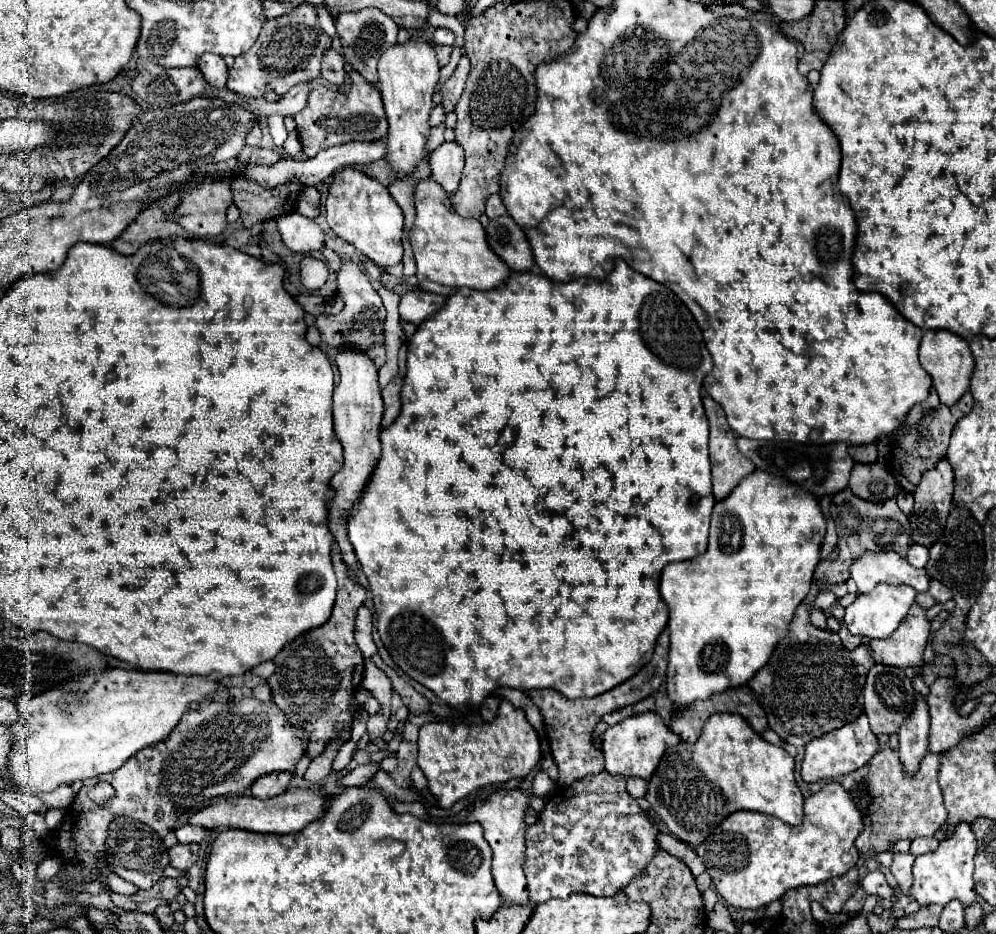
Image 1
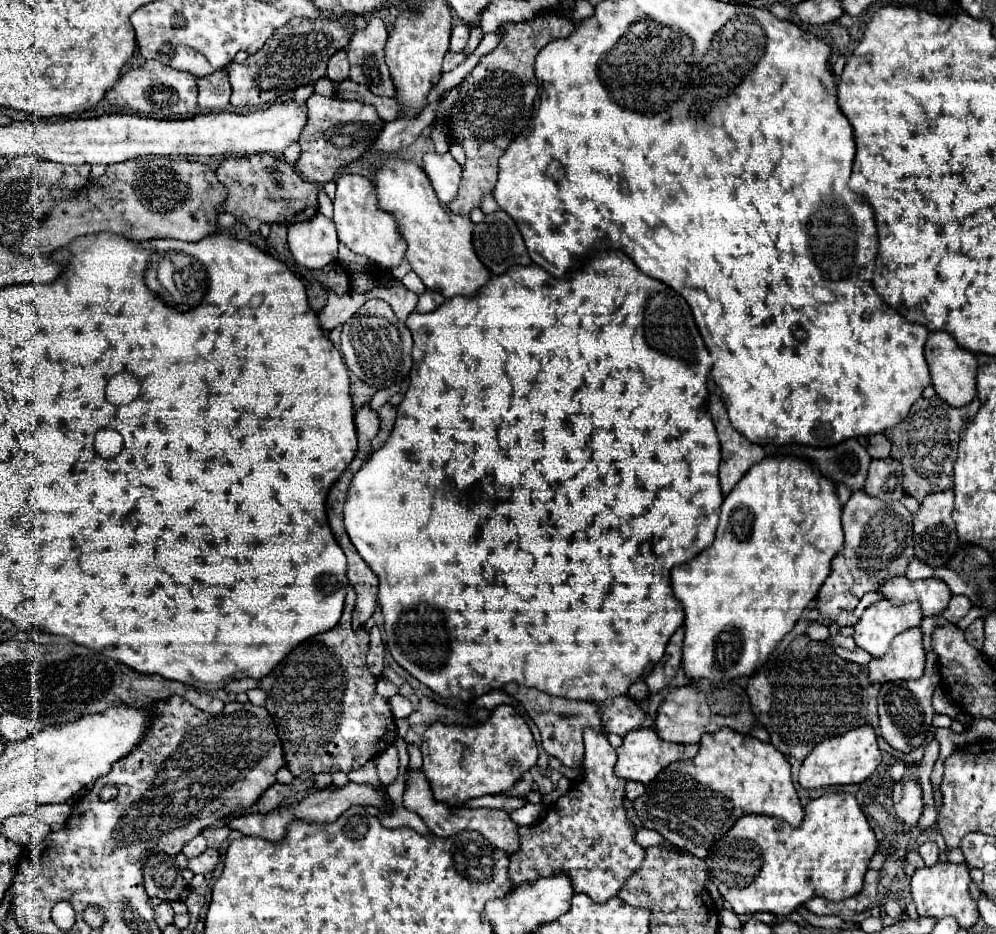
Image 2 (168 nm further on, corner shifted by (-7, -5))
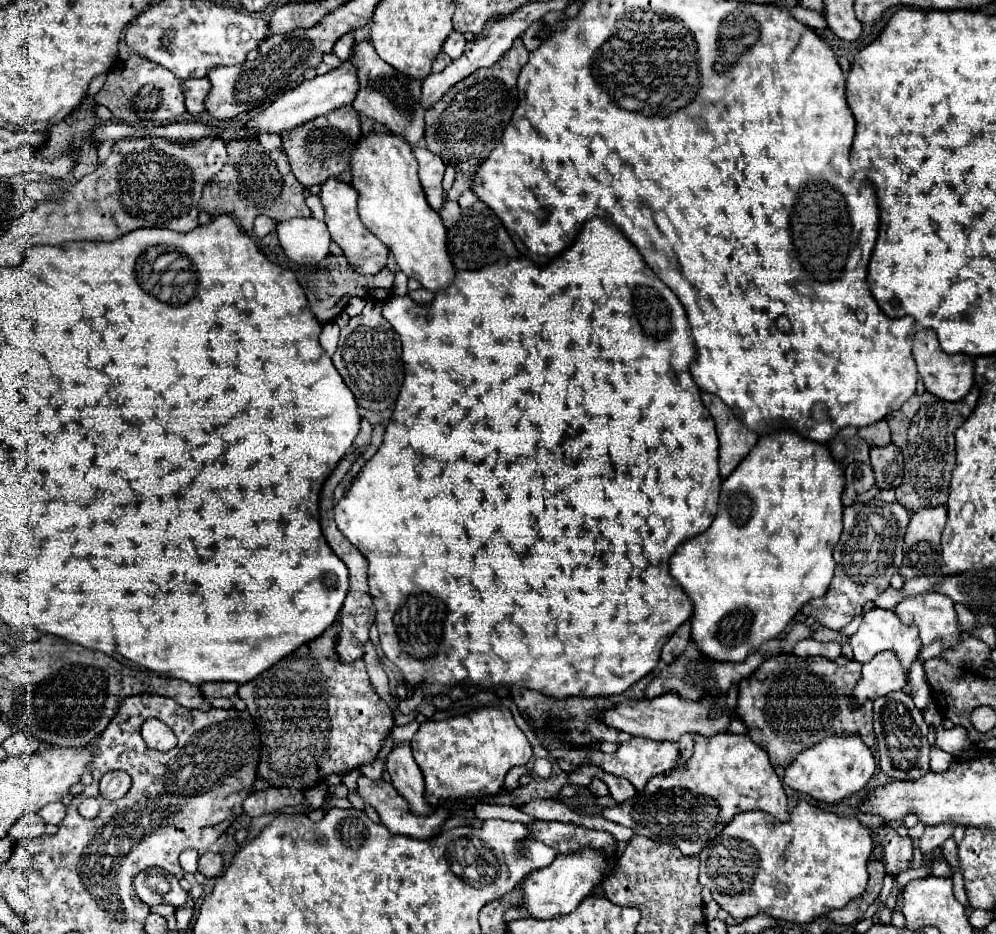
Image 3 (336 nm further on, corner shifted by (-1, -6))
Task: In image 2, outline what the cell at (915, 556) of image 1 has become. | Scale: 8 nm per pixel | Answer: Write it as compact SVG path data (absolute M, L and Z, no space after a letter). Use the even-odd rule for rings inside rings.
M912 560L908 570L906 570L906 578L910 580L916 580L916 578L928 578L934 574L934 568L930 568L928 564L920 562L920 560Z

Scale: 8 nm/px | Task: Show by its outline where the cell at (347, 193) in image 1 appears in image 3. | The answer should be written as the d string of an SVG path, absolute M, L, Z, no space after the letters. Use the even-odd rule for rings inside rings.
M328 179L328 183L322 185L322 193L320 193L320 201L324 205L326 211L326 219L324 223L330 229L332 241L336 241L340 245L340 249L344 251L346 259L356 267L356 271L364 273L364 275L372 275L376 271L380 271L382 267L386 267L386 259L388 259L388 247L370 231L364 227L364 223L360 221L356 203L358 203L358 191L342 181L336 179Z

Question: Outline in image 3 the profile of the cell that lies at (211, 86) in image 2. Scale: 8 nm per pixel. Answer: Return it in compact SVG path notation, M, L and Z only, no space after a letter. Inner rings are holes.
M208 77L202 79L186 79L182 83L184 87L184 97L186 97L186 111L188 113L202 113L204 111L204 101L212 89L212 83Z

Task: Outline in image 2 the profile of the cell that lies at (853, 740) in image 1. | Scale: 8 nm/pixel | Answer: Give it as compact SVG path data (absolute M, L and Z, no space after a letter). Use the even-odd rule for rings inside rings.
M860 726L858 730L850 730L838 738L830 738L820 742L808 758L804 758L798 784L802 788L824 788L824 786L844 786L844 784L860 784L868 780L882 760L880 748L876 744L876 732L872 726Z

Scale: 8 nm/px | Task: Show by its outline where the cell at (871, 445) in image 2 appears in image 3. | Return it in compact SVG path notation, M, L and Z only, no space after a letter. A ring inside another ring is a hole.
M884 421L872 423L868 427L858 429L858 435L870 445L870 447L886 447L890 443L890 431Z

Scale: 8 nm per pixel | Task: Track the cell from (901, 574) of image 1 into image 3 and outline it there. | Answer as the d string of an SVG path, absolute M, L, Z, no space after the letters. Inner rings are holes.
M932 591L904 597L894 607L894 613L900 617L902 623L918 627L924 645L940 637L944 645L950 649L960 641L954 601L948 595Z

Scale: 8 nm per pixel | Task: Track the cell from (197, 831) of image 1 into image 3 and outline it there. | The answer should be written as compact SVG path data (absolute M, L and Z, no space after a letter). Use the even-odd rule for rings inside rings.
M186 849L180 855L180 865L188 873L196 873L196 863L198 863L198 851L196 849Z

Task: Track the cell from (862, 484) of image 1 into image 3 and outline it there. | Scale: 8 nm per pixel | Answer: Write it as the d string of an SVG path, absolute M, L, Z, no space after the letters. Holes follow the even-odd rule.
M896 445L870 449L870 465L874 469L878 489L896 489L902 483L904 459Z

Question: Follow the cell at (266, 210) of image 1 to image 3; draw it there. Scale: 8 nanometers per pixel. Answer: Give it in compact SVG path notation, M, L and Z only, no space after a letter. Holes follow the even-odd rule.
M252 139L252 143L230 141L228 163L204 185L198 209L210 213L212 217L230 215L238 219L246 233L250 233L250 227L258 215L266 215L278 223L292 217L310 217L312 211L304 199L304 187L292 175L284 151L268 153L256 139Z

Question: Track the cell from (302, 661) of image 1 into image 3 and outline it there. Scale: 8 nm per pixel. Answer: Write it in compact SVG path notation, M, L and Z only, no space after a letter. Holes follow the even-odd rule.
M336 621L320 637L304 643L294 653L280 659L276 665L238 689L238 697L246 701L248 711L260 729L262 755L258 775L268 779L274 787L306 789L330 773L344 775L356 767L372 763L382 749L382 741L394 727L394 715L390 707L376 695L368 681L364 659L344 663L336 655L338 631L340 623Z

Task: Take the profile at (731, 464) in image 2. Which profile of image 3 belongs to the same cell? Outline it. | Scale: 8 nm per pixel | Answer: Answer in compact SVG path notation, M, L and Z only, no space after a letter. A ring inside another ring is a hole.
M702 393L702 403L716 423L716 433L720 439L720 477L726 479L756 447L758 435L742 427L740 421L732 415L732 409L724 407L722 399L716 399L716 395Z

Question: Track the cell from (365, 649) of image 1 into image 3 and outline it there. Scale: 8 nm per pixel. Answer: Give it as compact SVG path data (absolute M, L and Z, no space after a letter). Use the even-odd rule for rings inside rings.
M366 641L364 645L364 661L366 661L366 667L368 667L368 677L370 677L370 683L374 687L374 691L380 695L380 697L390 697L390 687L388 687L388 677L378 661L378 655L376 655L376 649L372 645L372 641Z

